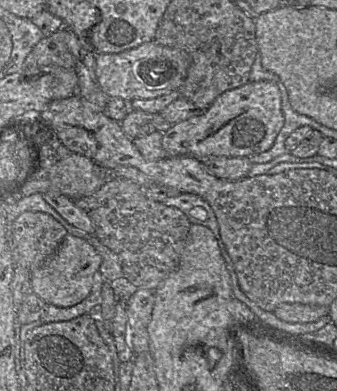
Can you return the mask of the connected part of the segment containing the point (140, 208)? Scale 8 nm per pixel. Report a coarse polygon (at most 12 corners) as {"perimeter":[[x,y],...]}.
{"perimeter":[[120,177],[73,201],[123,277],[155,290],[191,226]]}

